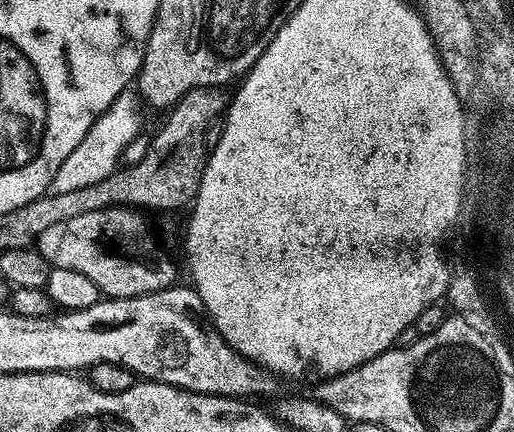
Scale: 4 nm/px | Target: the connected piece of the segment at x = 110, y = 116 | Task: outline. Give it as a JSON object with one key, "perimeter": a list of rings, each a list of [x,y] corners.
{"perimeter":[[[135,89],[123,90],[114,100],[114,104],[110,104],[110,108],[106,112],[102,112],[102,116],[98,116],[98,120],[94,120],[94,124],[90,124],[90,132],[86,132],[86,136],[82,136],[82,144],[78,144],[78,148],[74,148],[74,152],[70,152],[70,156],[66,156],[66,160],[62,160],[62,168],[58,168],[58,172],[54,172],[54,180],[50,180],[48,193],[58,196],[62,192],[86,188],[89,184],[98,184],[98,180],[106,180],[106,176],[110,176],[116,171],[121,165],[120,157],[123,156],[124,149],[140,134],[140,106],[142,107],[142,102]]]}

